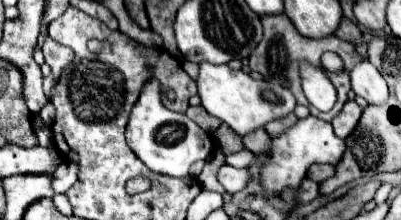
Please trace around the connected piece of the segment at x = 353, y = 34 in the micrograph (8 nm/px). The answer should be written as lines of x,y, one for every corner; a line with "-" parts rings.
346,16
340,20
340,26
336,28
336,32
334,32
338,38
342,38
342,40
352,40
354,44
358,44
360,42
360,30
356,28
356,24
352,22
352,20
348,20

